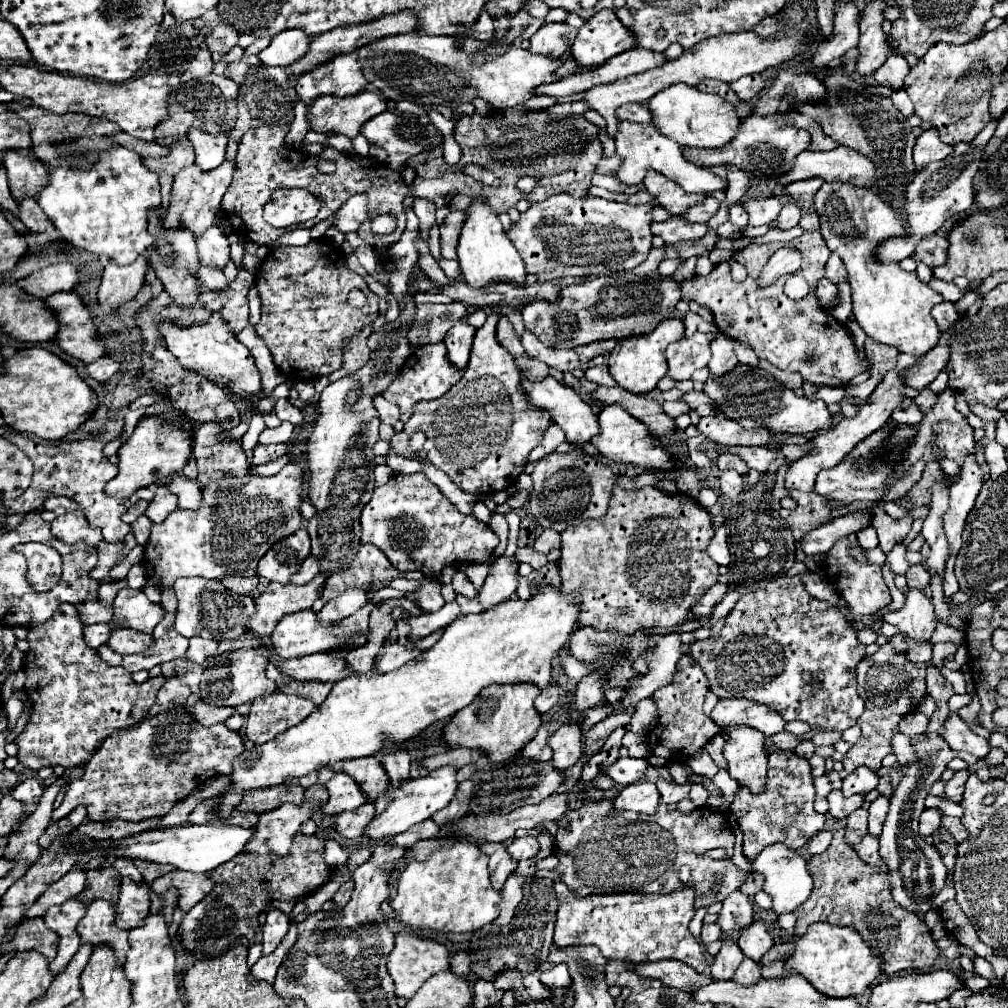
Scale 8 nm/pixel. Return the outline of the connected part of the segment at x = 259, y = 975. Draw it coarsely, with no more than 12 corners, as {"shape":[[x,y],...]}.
{"shape":[[292,921],[276,951],[250,967],[256,981],[274,983],[284,955],[298,937],[298,923]]}

